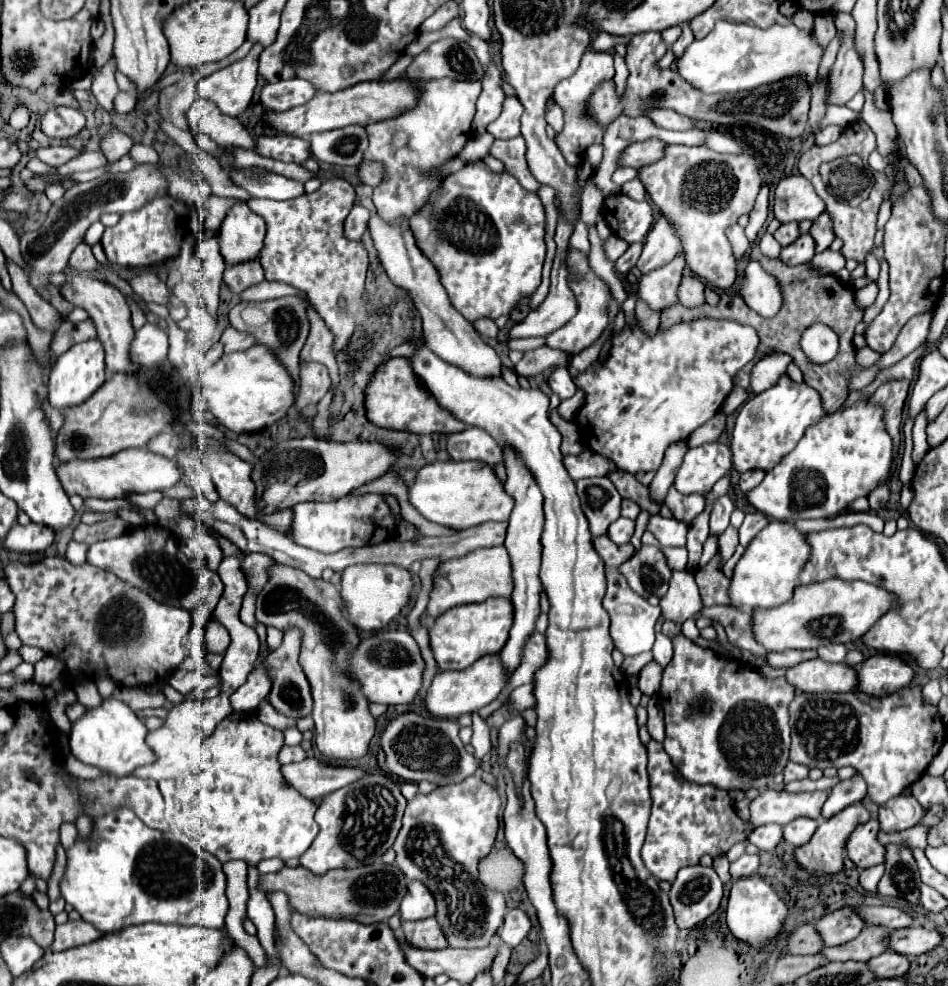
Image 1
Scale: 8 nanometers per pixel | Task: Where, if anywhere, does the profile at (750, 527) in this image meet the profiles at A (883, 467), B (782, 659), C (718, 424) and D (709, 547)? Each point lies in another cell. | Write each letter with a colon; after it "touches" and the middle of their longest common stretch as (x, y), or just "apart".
A: touches (763, 513)
B: apart
C: apart
D: apart

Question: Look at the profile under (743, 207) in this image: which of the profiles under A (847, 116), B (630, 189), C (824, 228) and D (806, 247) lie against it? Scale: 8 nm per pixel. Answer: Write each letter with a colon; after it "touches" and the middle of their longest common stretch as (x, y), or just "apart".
A: apart
B: touches (643, 184)
C: apart
D: apart

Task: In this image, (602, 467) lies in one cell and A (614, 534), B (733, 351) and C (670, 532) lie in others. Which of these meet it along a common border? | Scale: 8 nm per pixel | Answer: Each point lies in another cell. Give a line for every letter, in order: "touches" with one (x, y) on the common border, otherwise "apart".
A: apart
B: touches (602, 456)
C: apart

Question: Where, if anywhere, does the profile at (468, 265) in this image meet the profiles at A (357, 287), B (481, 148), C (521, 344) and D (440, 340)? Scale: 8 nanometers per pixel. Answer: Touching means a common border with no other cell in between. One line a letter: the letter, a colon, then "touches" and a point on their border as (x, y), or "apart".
A: apart
B: touches (474, 161)
C: apart
D: touches (437, 273)

